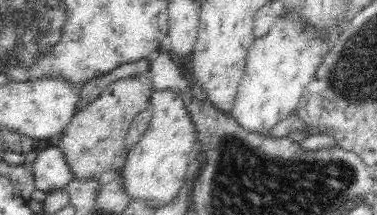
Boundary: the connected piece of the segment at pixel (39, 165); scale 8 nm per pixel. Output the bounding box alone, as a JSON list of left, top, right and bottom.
[32,146,76,194]

